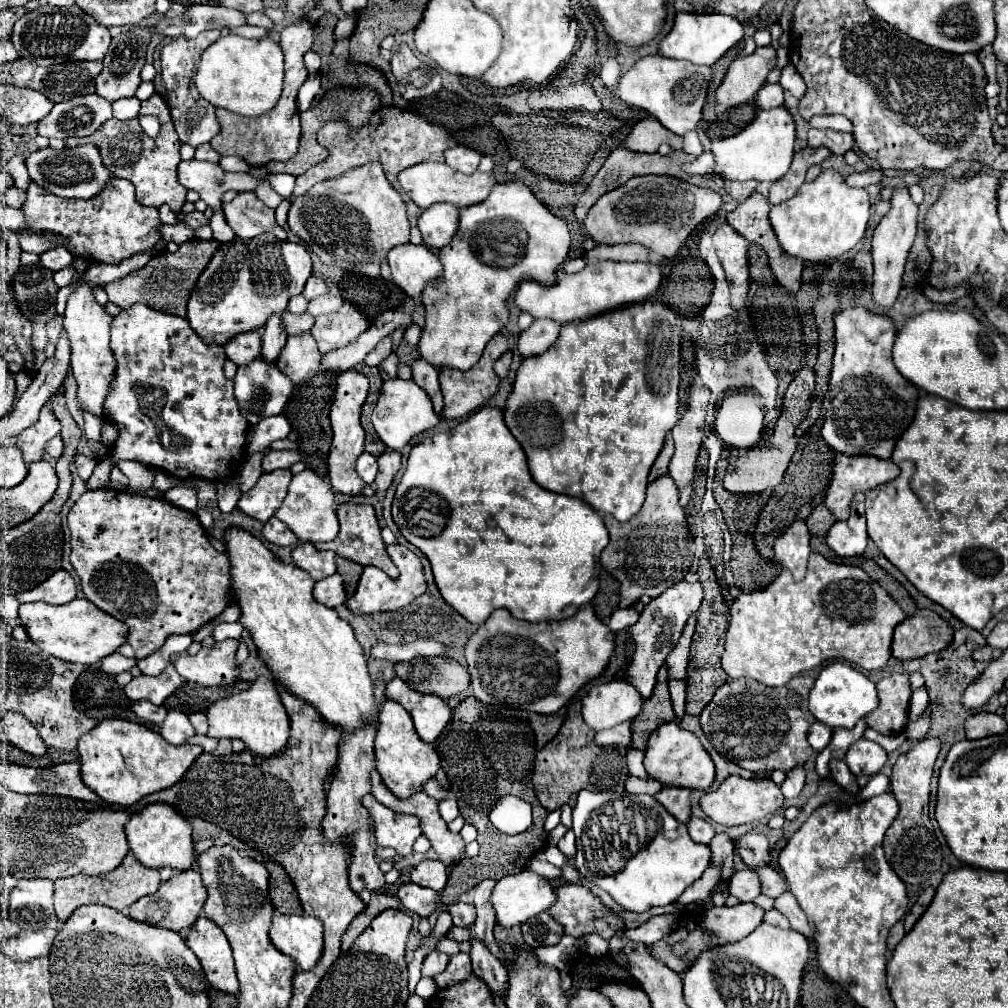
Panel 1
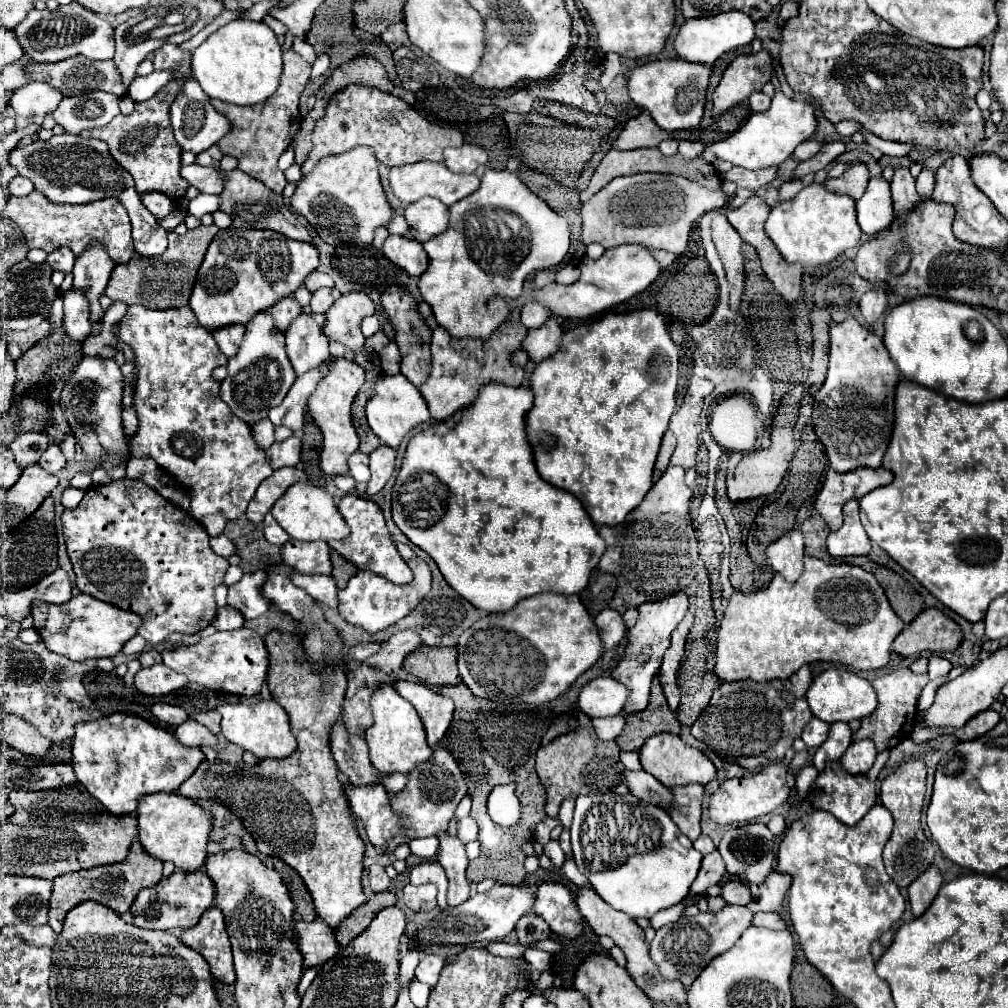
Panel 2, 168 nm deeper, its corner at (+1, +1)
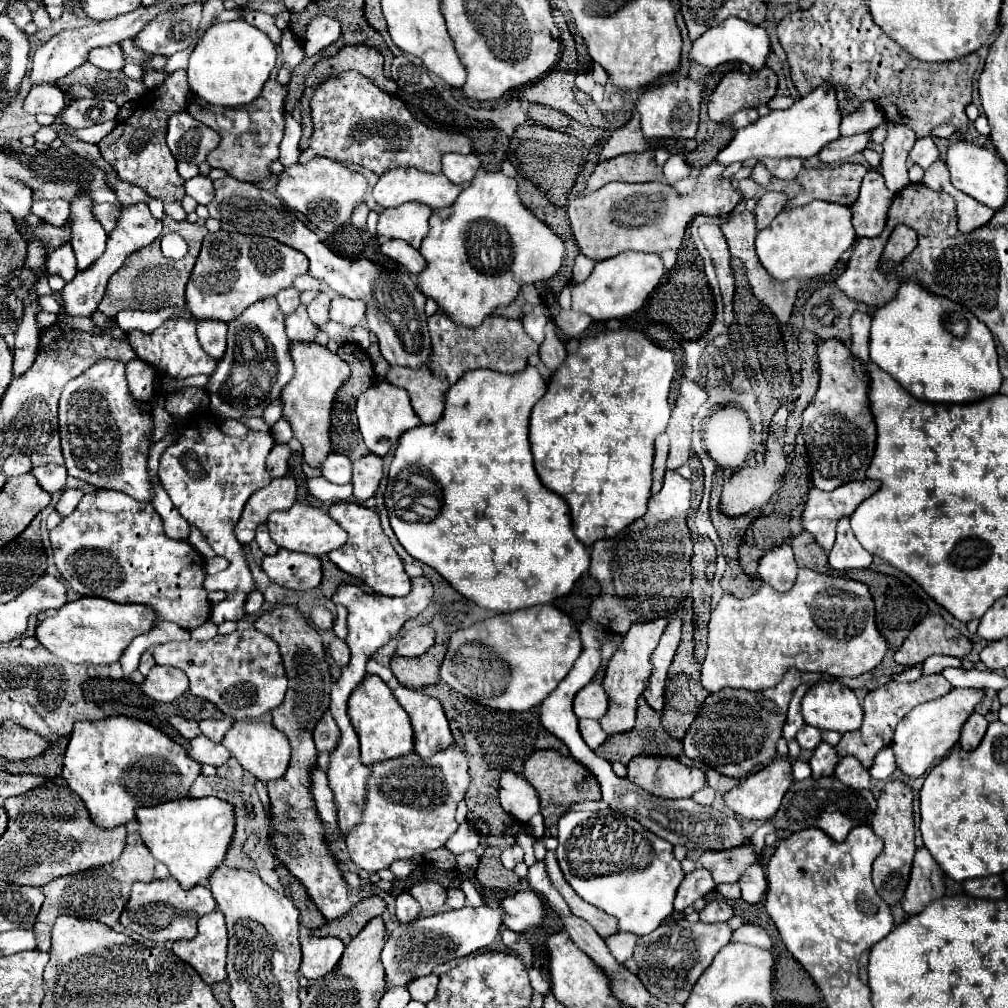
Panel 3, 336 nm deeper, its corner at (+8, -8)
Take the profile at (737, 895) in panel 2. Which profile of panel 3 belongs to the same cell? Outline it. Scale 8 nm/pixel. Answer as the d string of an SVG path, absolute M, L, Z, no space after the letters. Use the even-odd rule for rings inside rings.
M714 899L700 911L700 921L702 923L720 923L720 921L728 921L732 915L734 915L734 911L724 899Z

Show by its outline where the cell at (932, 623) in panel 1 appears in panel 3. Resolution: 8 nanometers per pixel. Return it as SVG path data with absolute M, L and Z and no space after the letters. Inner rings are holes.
M928 615L906 637L904 645L896 651L894 661L900 663L900 665L916 665L916 663L924 663L932 655L954 655L954 657L964 659L970 651L972 651L972 641L968 637L964 637L958 629L954 629L952 625L948 625L942 615Z

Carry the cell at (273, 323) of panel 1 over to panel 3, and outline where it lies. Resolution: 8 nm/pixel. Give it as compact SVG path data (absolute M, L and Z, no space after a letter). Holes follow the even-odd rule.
M288 287L288 289L282 289L276 295L276 299L278 299L278 305L280 305L282 313L288 315L288 313L292 313L300 305L300 291L294 289L294 287Z

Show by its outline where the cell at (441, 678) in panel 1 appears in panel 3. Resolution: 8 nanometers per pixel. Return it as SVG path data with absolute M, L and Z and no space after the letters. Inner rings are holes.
M432 645L424 655L420 657L392 657L390 669L394 677L408 689L422 689L426 685L436 683L438 669L442 665L446 647L444 645Z

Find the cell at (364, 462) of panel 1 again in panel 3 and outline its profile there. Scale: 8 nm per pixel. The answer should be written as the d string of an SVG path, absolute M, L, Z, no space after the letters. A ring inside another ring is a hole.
M332 451L318 469L330 483L350 483L350 465L352 463L346 455Z

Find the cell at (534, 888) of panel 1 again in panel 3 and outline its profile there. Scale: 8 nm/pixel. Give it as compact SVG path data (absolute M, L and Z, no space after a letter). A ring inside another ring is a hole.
M466 905L458 911L442 911L428 917L418 917L406 925L398 925L394 931L386 935L386 945L382 949L382 965L386 969L386 987L398 987L408 985L416 977L430 975L438 965L444 965L446 961L452 961L456 957L466 957L482 947L488 947L498 937L498 929L502 927L502 909L496 905L482 905L478 909Z

